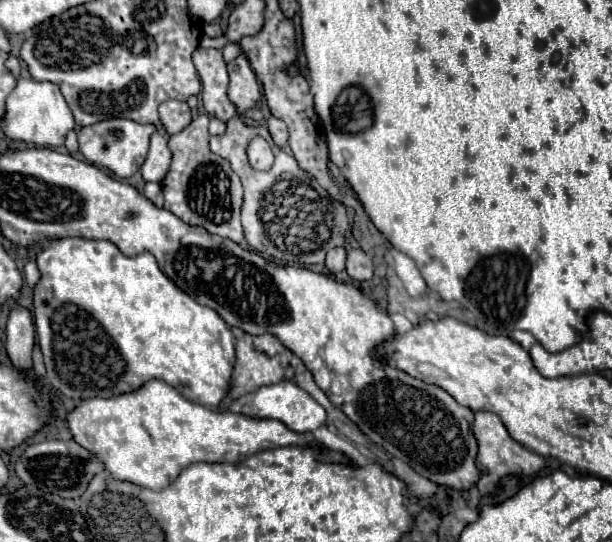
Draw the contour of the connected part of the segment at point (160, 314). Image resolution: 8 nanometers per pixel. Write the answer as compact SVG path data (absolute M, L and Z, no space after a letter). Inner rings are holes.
M63 237L63 239L51 239L49 245L45 245L41 249L41 253L37 255L37 267L41 271L41 279L33 289L33 307L35 307L35 325L37 325L39 347L41 347L41 353L45 357L45 367L47 367L45 385L49 385L55 391L63 393L65 397L71 397L71 399L77 401L79 397L81 399L83 397L113 397L113 395L119 395L119 393L129 393L129 391L139 389L139 385L143 385L149 379L161 379L161 381L173 385L175 389L179 389L179 393L193 403L212 406L212 408L220 405L220 388L228 388L233 363L235 363L235 337L233 337L231 329L227 327L227 323L213 309L199 305L185 291L181 291L177 287L159 269L157 261L151 253L141 253L141 255L135 255L135 257L127 257L111 241Z

